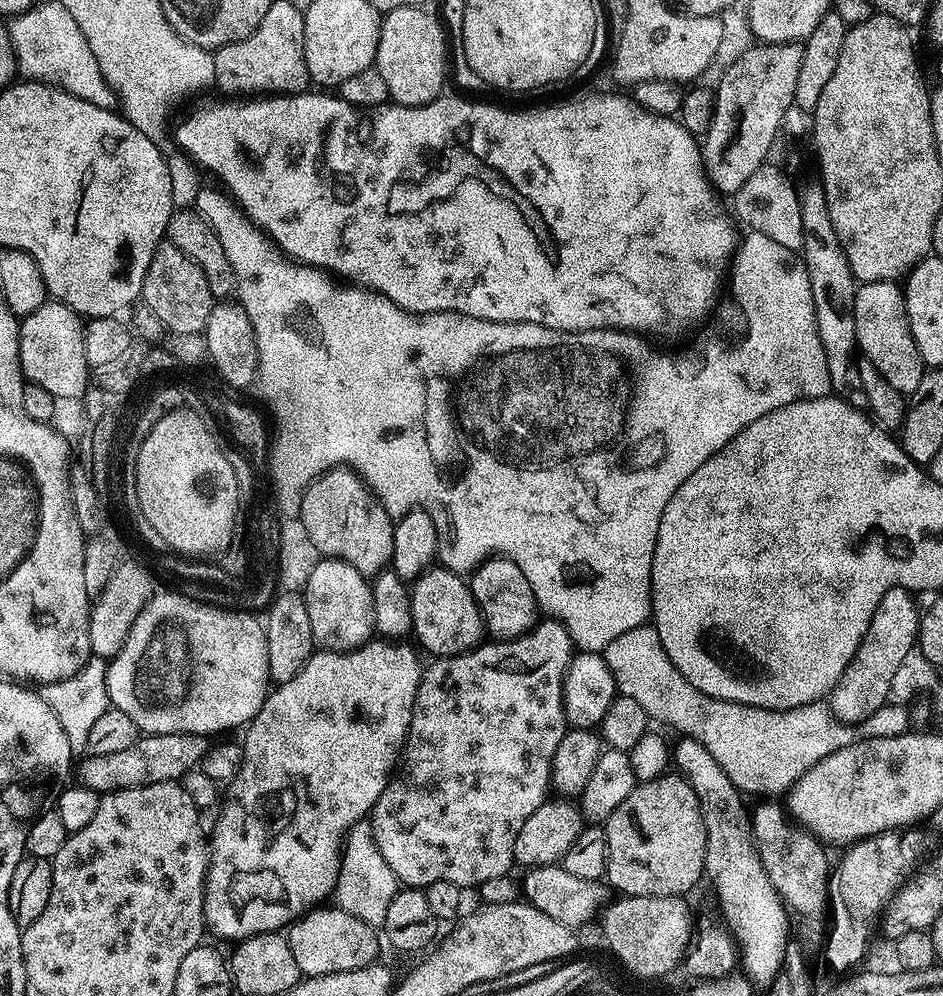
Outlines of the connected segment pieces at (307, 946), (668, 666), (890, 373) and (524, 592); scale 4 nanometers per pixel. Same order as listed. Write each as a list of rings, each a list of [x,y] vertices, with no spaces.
[[[317,906],[304,913],[298,920],[293,920],[286,935],[290,954],[305,977],[329,976],[335,972],[349,972],[361,968],[377,959],[377,933],[358,918],[346,914],[338,906]]]
[[[645,626],[628,630],[619,638],[614,638],[610,646],[606,646],[602,653],[606,663],[612,666],[612,673],[616,679],[617,693],[626,698],[634,698],[642,710],[653,720],[665,720],[678,732],[686,736],[693,736],[710,754],[714,754],[714,762],[726,770],[730,782],[739,788],[741,793],[748,792],[781,792],[787,793],[796,781],[819,760],[834,754],[839,748],[845,748],[853,743],[854,735],[847,723],[832,712],[827,703],[817,702],[781,710],[779,708],[755,708],[749,704],[735,704],[729,700],[715,700],[713,696],[702,694],[682,673],[670,662],[662,642],[658,638],[655,627]]]
[[[883,280],[869,284],[861,283],[857,287],[854,298],[854,330],[856,331],[855,347],[858,349],[859,355],[870,361],[874,370],[878,370],[878,374],[882,374],[882,378],[886,378],[886,382],[890,386],[894,386],[894,390],[905,394],[918,390],[918,382],[922,382],[926,365],[922,354],[918,354],[914,334],[910,334],[910,322],[904,305],[904,290],[899,283]]]
[[[488,558],[471,573],[470,587],[476,604],[480,608],[480,617],[489,637],[497,640],[513,640],[528,632],[537,623],[538,605],[526,574],[506,558]]]

